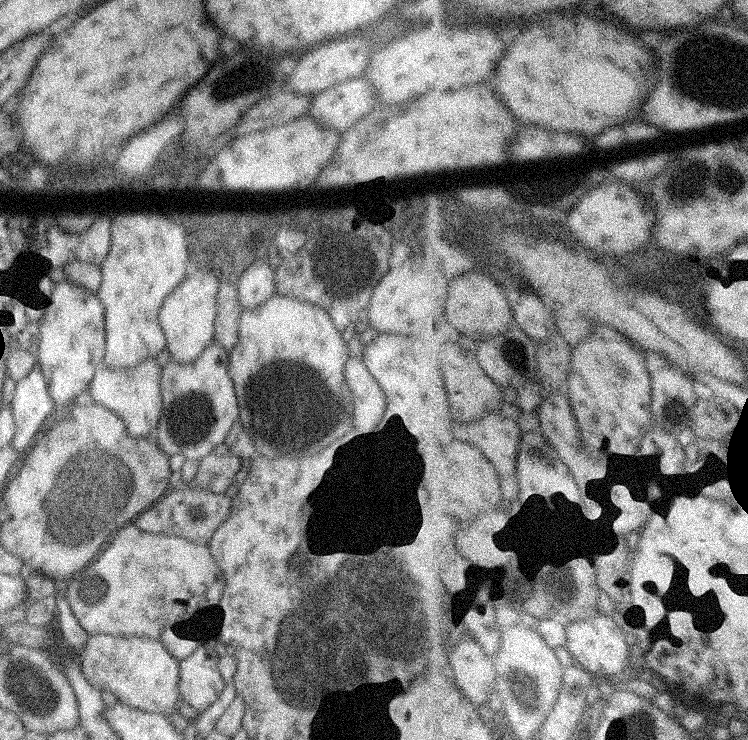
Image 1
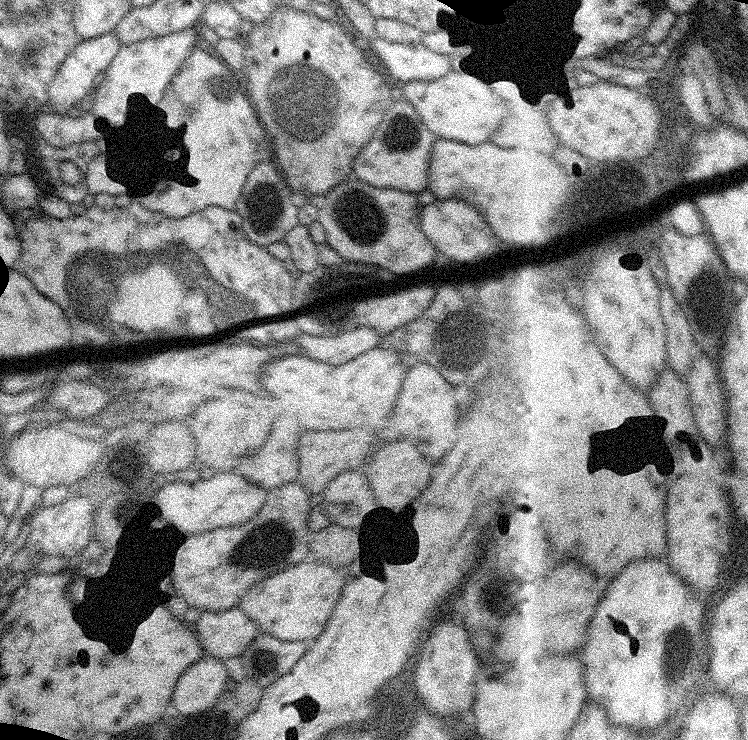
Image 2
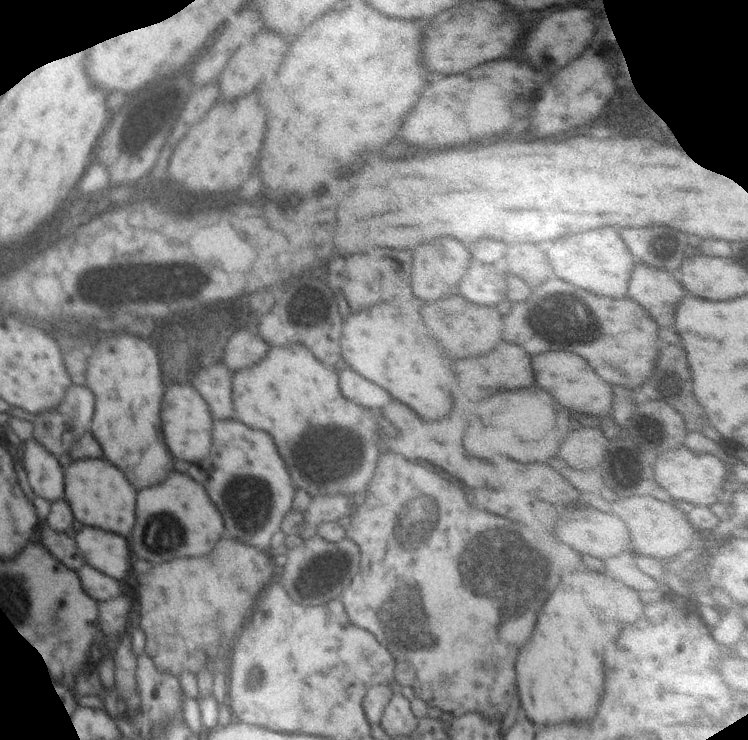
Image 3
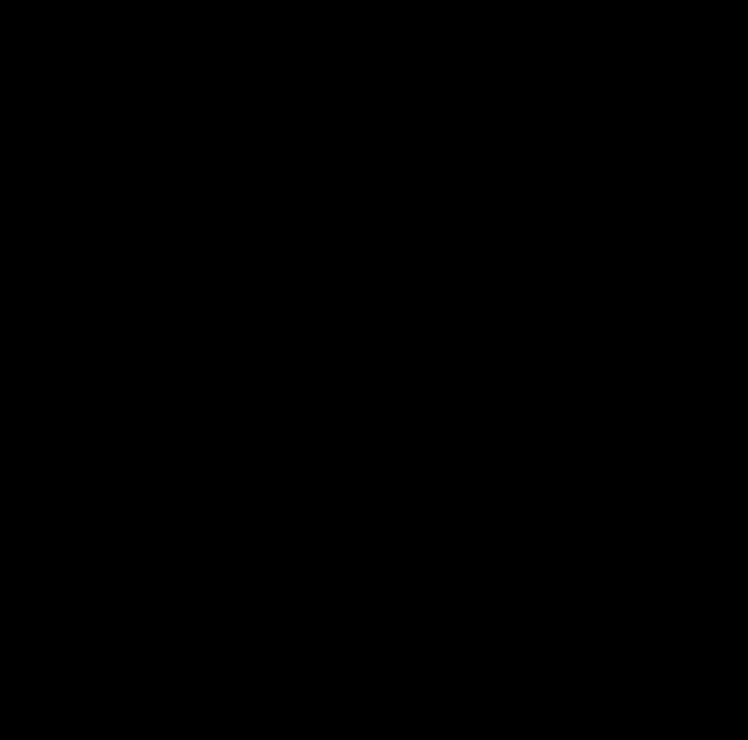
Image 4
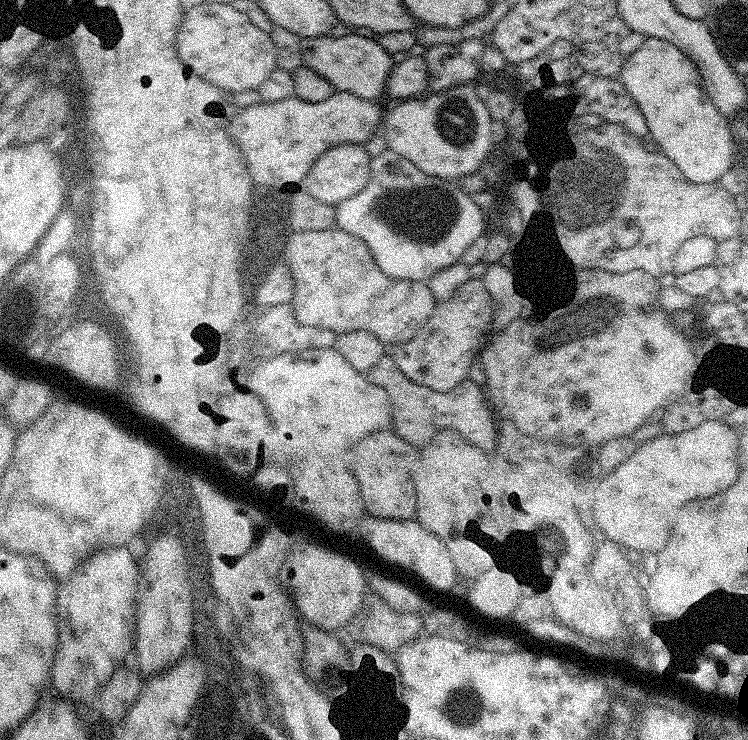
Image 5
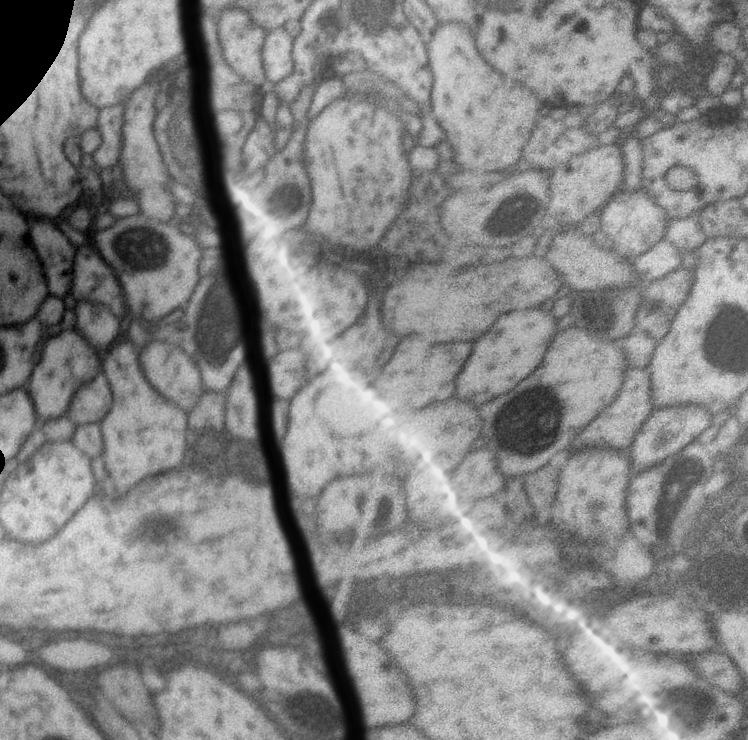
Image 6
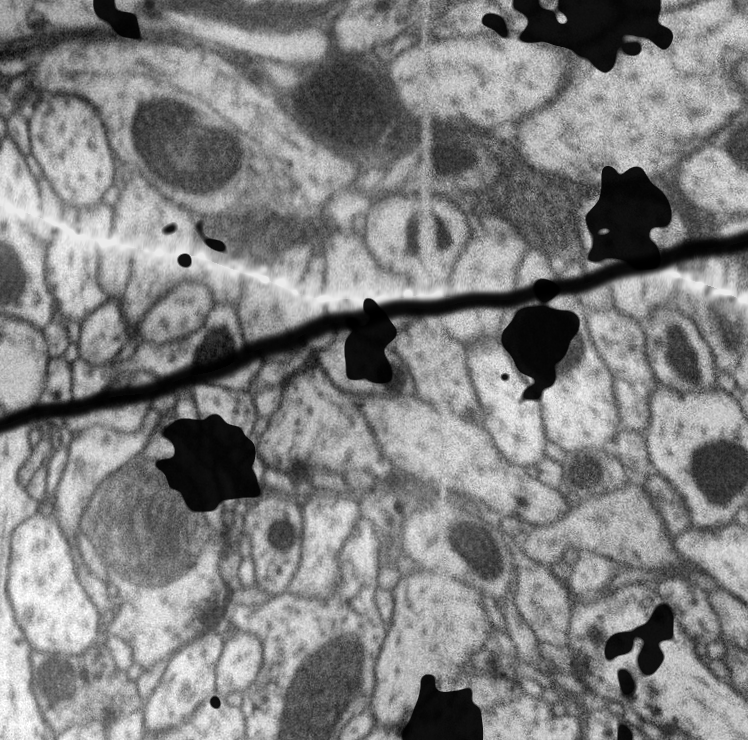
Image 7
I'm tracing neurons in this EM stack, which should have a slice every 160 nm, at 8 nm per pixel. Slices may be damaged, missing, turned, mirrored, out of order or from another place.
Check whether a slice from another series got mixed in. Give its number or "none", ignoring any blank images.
none

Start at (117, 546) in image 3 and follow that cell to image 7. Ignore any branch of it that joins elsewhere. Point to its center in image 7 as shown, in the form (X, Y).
(102, 335)

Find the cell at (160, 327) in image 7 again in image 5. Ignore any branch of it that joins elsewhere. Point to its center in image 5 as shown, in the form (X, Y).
(342, 173)

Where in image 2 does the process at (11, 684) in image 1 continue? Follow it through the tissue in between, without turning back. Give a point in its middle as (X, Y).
(98, 10)

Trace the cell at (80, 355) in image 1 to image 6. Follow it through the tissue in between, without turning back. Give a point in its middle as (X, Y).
(67, 362)

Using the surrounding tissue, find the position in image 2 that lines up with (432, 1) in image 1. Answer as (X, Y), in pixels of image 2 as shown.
(743, 479)

